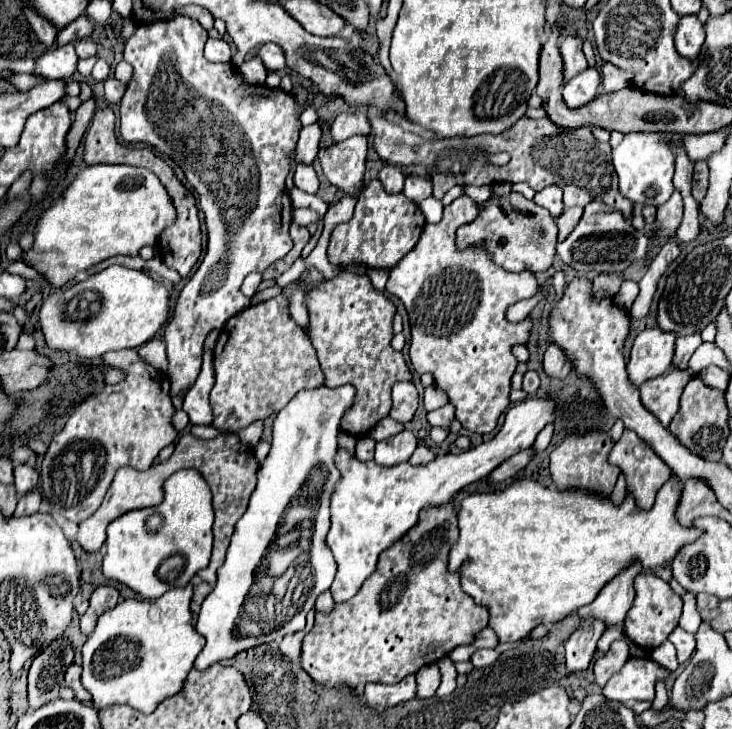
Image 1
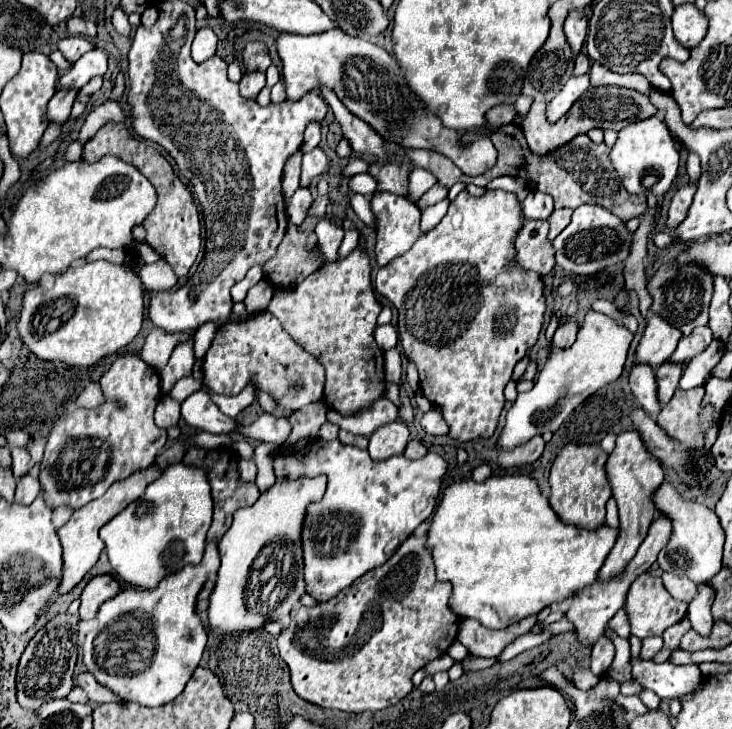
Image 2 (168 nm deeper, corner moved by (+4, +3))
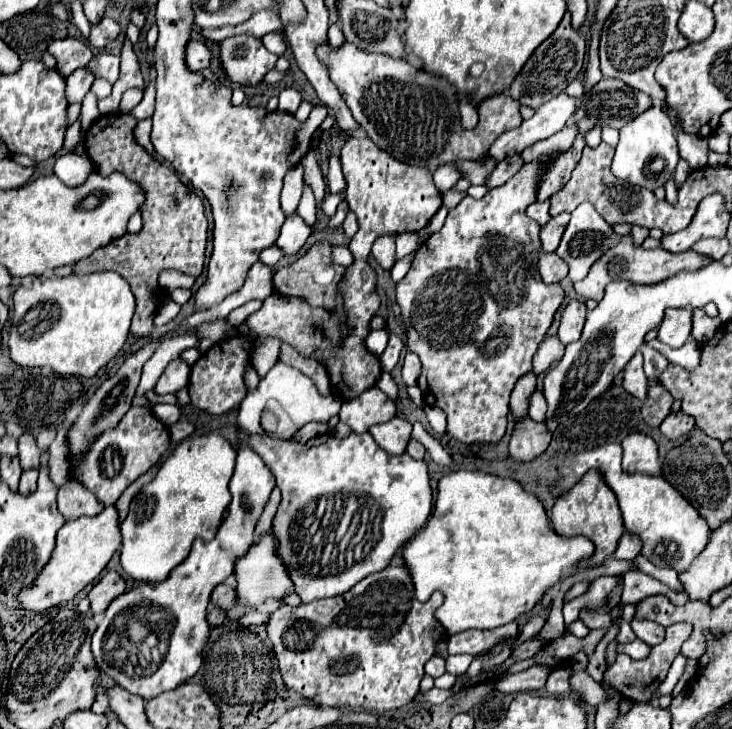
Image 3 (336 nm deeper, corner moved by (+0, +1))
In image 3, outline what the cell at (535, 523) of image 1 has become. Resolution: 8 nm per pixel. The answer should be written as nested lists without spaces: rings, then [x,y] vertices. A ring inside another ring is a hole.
[[[453,471],[453,473],[449,473],[449,475],[445,475],[445,477],[439,479],[433,511],[431,511],[427,523],[423,525],[423,529],[419,529],[419,531],[405,543],[401,557],[403,557],[403,565],[407,567],[407,571],[409,571],[409,575],[411,575],[411,581],[413,581],[413,585],[415,585],[415,597],[417,597],[417,601],[425,603],[425,601],[431,597],[433,591],[441,591],[441,593],[445,595],[443,605],[435,611],[435,619],[447,629],[449,635],[453,635],[453,633],[463,633],[463,631],[467,631],[467,629],[495,629],[505,625],[505,623],[509,623],[509,621],[515,621],[519,615],[527,613],[527,611],[531,611],[531,609],[535,607],[535,603],[543,597],[543,593],[545,593],[547,589],[551,589],[551,587],[559,581],[563,569],[575,567],[577,561],[591,557],[593,551],[595,551],[595,549],[593,549],[593,543],[591,543],[589,539],[585,539],[585,537],[571,537],[571,539],[567,539],[567,537],[557,537],[557,533],[549,527],[549,519],[547,519],[545,509],[543,509],[543,505],[539,503],[539,499],[537,499],[535,495],[527,493],[517,481],[513,481],[513,479],[503,479],[503,477],[497,477],[497,475],[489,475],[489,473],[483,473],[483,471]]]

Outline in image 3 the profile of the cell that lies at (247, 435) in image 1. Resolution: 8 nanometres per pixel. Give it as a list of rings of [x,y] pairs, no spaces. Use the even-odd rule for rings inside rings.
[[[153,467],[145,477],[141,477],[139,481],[135,481],[121,497],[119,497],[119,501],[115,503],[115,509],[117,509],[117,513],[119,513],[119,523],[123,521],[123,517],[127,517],[127,511],[129,511],[129,503],[131,503],[131,499],[135,497],[135,493],[147,483],[147,481],[151,481],[151,477],[155,477],[155,473],[157,473],[157,467]]]

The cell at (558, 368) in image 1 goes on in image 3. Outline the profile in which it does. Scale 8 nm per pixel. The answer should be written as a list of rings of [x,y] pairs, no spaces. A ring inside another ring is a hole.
[[[577,299],[565,307],[565,311],[561,315],[561,325],[559,325],[559,341],[563,345],[569,345],[581,337],[585,313],[587,313],[585,303],[577,301]]]

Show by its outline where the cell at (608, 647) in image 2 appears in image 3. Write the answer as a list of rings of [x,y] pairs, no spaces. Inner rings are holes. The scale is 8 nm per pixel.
[[[675,623],[675,625],[669,625],[665,631],[667,631],[667,635],[665,635],[664,641],[659,643],[659,645],[655,645],[655,647],[651,647],[651,653],[649,653],[647,659],[633,661],[629,655],[619,655],[615,665],[613,665],[613,671],[605,671],[605,681],[615,685],[617,691],[625,699],[631,699],[631,701],[651,701],[653,699],[655,689],[647,689],[647,687],[651,683],[655,683],[655,681],[659,685],[667,677],[667,671],[669,671],[673,659],[679,655],[683,641],[691,635],[693,627],[689,623]]]

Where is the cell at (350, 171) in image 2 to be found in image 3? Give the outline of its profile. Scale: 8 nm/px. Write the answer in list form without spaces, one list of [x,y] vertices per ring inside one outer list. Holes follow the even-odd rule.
[[[344,193],[341,194],[326,194],[323,202],[321,203],[322,211],[329,217],[332,217],[339,205],[339,203],[344,199]]]

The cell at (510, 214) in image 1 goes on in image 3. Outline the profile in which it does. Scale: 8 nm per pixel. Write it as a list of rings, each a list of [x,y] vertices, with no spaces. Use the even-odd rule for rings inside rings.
[[[541,253],[539,257],[539,273],[545,283],[559,283],[567,277],[569,267],[557,253]]]

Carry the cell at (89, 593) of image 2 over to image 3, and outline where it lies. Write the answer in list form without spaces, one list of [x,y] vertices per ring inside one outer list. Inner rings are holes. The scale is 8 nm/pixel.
[[[107,571],[87,595],[87,599],[91,601],[91,611],[95,615],[103,613],[115,597],[125,593],[125,589],[127,589],[125,579],[117,571]]]

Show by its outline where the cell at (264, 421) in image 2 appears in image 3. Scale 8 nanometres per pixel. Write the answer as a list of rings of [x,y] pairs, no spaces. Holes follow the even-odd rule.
[[[307,423],[297,435],[295,435],[295,439],[297,441],[309,441],[311,437],[315,437],[315,435],[321,435],[321,433],[327,433],[329,429],[327,429],[327,423]]]

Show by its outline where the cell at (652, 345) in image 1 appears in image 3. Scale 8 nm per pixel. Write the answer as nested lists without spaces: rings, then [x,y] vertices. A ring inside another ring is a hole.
[[[667,309],[657,339],[675,349],[681,347],[691,335],[691,313],[693,309]]]

